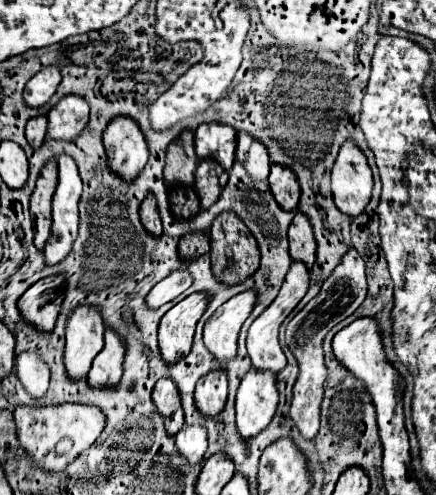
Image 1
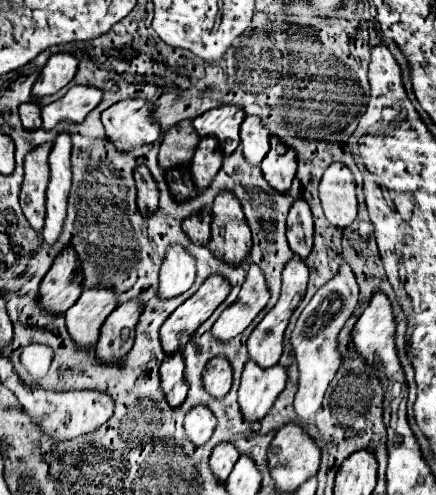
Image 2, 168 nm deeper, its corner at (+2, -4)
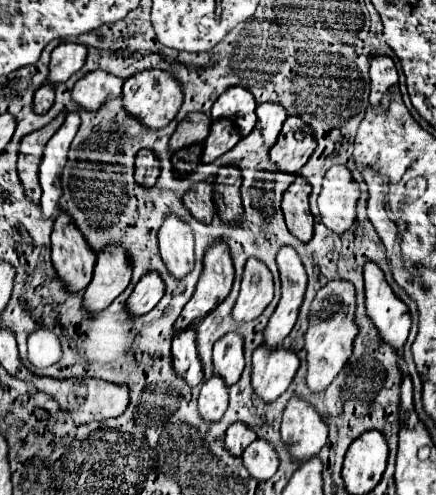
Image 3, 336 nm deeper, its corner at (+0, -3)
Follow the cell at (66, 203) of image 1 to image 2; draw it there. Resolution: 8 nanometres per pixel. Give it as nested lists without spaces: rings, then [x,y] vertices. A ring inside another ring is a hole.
[[[62,132],[50,152],[50,182],[46,190],[46,222],[42,238],[48,246],[54,246],[64,228],[68,194],[72,186],[72,166],[70,166],[72,142],[68,132]]]

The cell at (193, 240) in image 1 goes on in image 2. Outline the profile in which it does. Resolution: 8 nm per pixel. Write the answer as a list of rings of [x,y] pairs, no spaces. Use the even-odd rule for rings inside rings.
[[[200,210],[196,216],[184,220],[184,234],[192,242],[196,242],[200,246],[208,244],[208,238],[210,238],[210,218],[212,218],[210,210]]]

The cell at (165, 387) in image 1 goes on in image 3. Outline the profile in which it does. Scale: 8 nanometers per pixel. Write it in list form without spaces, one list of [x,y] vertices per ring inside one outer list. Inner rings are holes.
[[[190,325],[188,329],[178,331],[172,341],[174,369],[192,387],[200,385],[204,379],[202,361],[198,357],[198,349],[196,349],[196,329],[198,329],[196,325]]]

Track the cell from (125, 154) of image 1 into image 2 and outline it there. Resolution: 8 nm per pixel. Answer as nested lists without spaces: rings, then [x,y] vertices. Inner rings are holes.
[[[122,100],[102,112],[102,124],[110,144],[120,152],[136,150],[156,142],[162,134],[160,126],[150,122],[152,106],[144,100]]]

